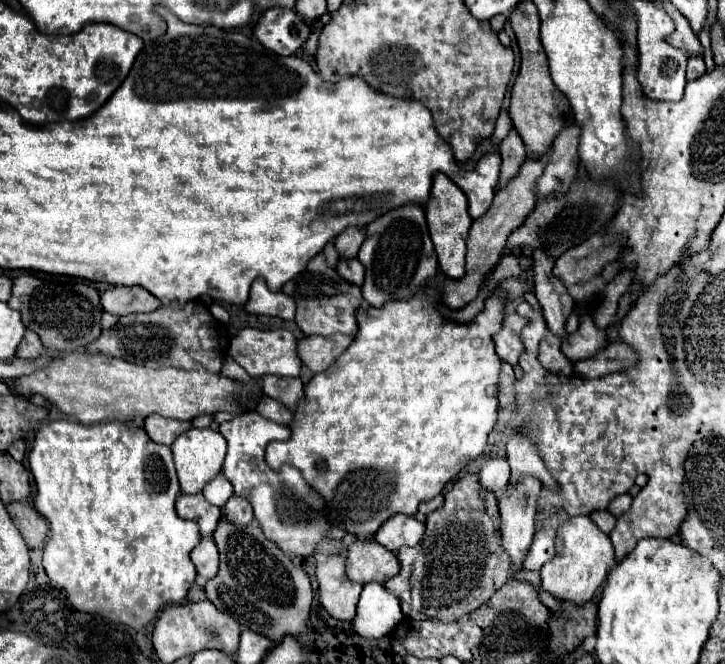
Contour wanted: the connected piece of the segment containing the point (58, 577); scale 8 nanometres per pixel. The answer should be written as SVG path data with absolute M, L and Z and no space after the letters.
M54 420L54 422L44 424L38 430L32 450L28 454L28 464L30 464L30 472L32 472L36 488L38 488L38 492L34 496L34 506L50 524L50 540L44 546L44 570L58 588L66 590L68 602L76 610L88 612L88 614L98 614L112 622L126 624L134 630L140 630L146 624L150 624L164 606L180 604L186 598L188 590L192 588L192 584L196 580L196 568L190 560L190 550L196 546L196 542L200 542L200 532L198 532L196 522L184 522L176 514L174 504L180 494L180 484L178 484L178 476L176 476L174 462L172 462L172 450L168 446L152 442L142 428L130 430L124 422L104 422L104 424L84 426L84 424L72 422L72 420Z

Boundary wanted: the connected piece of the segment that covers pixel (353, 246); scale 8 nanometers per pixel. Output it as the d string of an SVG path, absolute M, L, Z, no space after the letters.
M348 226L344 232L340 232L336 236L336 248L338 248L340 258L346 258L346 260L356 258L358 250L364 242L364 236L366 236L366 232L360 226Z

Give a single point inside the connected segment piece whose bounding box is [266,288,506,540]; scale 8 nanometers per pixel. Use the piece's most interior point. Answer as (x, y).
(412, 401)

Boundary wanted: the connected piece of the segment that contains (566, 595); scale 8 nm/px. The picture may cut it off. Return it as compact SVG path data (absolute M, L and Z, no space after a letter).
M574 516L568 524L560 526L556 536L556 548L560 554L556 554L542 570L542 590L550 592L552 596L560 600L568 600L574 604L586 604L590 602L602 582L608 576L610 566L616 562L614 558L614 546L602 530L588 518L588 516Z

